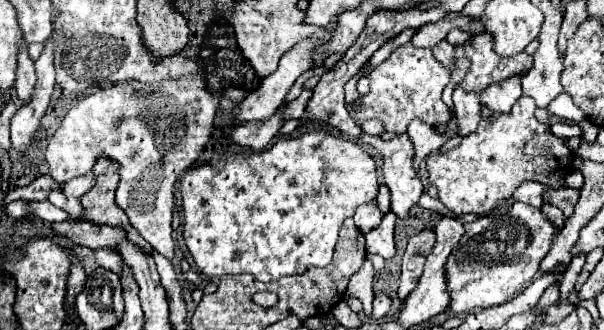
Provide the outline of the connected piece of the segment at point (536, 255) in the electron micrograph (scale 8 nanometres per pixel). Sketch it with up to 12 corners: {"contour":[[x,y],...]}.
{"contour":[[540,209],[472,221],[446,261],[450,313],[510,301],[558,229]]}

